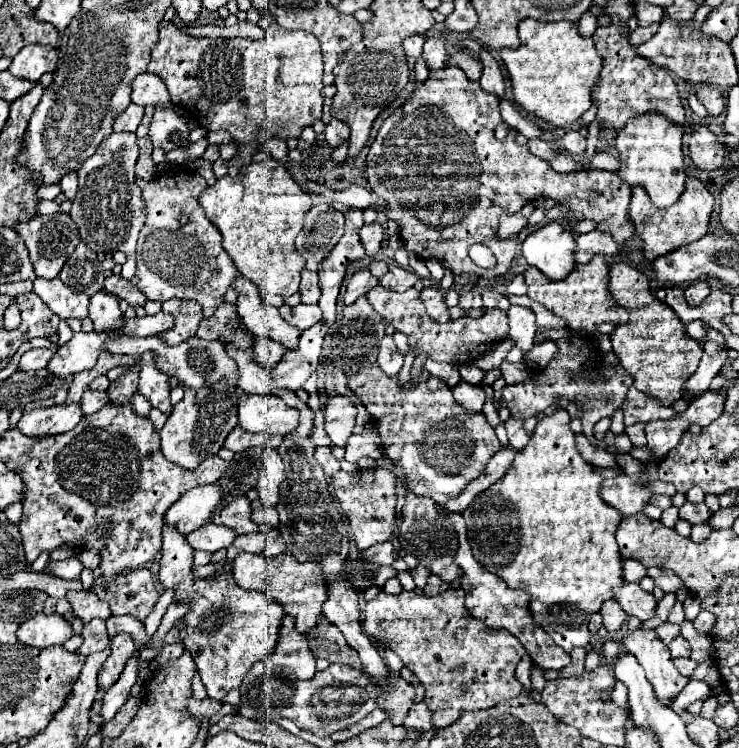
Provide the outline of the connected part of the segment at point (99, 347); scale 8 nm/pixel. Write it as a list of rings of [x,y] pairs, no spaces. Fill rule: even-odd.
[[[78,332],[52,356],[48,370],[58,376],[78,374],[90,370],[98,356],[104,352],[106,340],[112,340],[114,332]]]

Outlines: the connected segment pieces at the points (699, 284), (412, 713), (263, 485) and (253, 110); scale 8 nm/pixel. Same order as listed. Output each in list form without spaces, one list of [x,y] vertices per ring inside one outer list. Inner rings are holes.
[[[696,280],[696,284],[688,284],[684,292],[686,292],[686,300],[692,306],[700,306],[706,300],[706,296],[710,294],[710,286],[706,280]]]
[[[414,702],[412,708],[408,710],[408,716],[404,718],[406,728],[414,730],[428,730],[432,728],[432,712],[424,702]]]
[[[274,434],[268,436],[265,442],[264,456],[262,456],[262,472],[260,472],[260,482],[258,482],[258,492],[260,500],[266,508],[276,510],[278,506],[278,490],[280,484],[284,482],[284,464],[280,460],[278,445],[282,442],[282,436]]]
[[[162,20],[158,46],[152,50],[148,72],[160,76],[176,106],[194,114],[194,122],[206,130],[226,130],[238,146],[236,156],[228,162],[228,176],[236,176],[252,156],[262,150],[268,138],[298,138],[302,128],[322,116],[322,52],[320,42],[310,32],[268,32],[262,40],[244,38],[194,38],[184,34],[172,22]]]

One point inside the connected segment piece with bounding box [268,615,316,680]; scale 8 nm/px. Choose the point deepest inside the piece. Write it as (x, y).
(292, 651)

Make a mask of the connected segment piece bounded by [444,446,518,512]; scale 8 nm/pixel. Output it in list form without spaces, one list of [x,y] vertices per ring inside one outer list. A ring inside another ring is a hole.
[[[512,446],[498,450],[498,452],[492,456],[492,460],[488,462],[488,466],[484,468],[484,472],[482,472],[476,480],[472,480],[472,484],[468,484],[468,488],[464,488],[464,492],[462,492],[458,498],[448,500],[448,502],[444,504],[444,508],[450,510],[450,512],[464,512],[464,510],[468,508],[468,504],[470,504],[480,492],[484,492],[488,486],[492,486],[496,480],[500,480],[500,478],[506,474],[506,470],[510,468],[510,464],[512,464],[516,452],[518,452],[518,450],[512,448]]]

